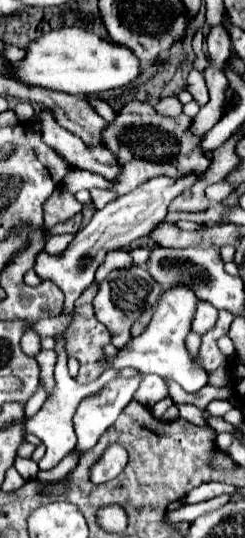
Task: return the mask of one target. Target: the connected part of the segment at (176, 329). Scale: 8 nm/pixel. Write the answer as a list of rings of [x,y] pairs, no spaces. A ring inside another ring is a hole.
[[[188,288],[166,290],[154,310],[154,316],[152,316],[148,328],[140,336],[132,338],[118,352],[116,358],[108,356],[108,364],[112,368],[120,368],[120,370],[126,366],[132,366],[144,374],[158,374],[164,380],[178,382],[186,392],[198,392],[200,388],[204,388],[208,384],[208,372],[204,372],[204,368],[200,368],[198,360],[186,348],[186,336],[192,330],[196,304],[198,304],[198,300],[196,300],[196,296],[192,296],[192,292],[188,292]]]

